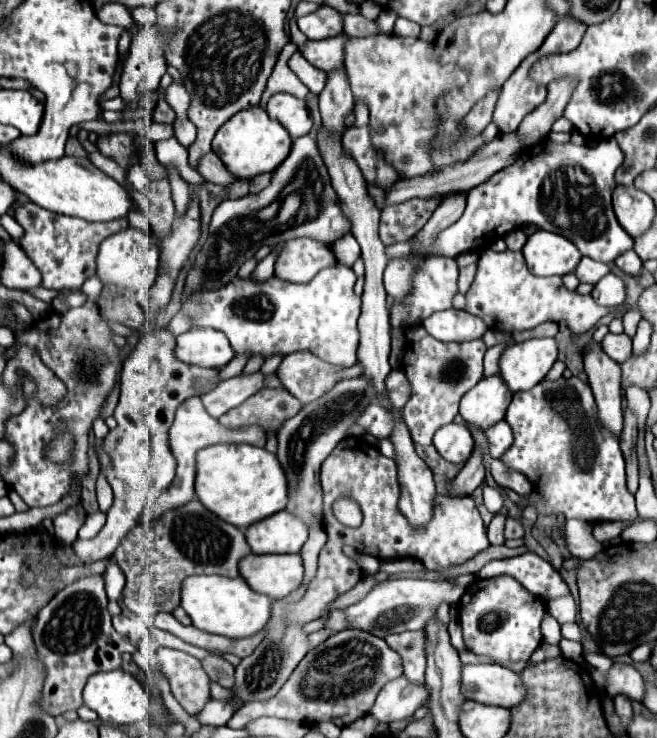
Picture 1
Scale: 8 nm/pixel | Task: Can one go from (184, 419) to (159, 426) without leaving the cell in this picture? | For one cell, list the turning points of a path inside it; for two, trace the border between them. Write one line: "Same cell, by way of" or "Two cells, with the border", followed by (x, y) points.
Two cells, with the border (174, 479), (177, 461), (169, 446), (169, 430), (174, 422), (177, 408), (185, 400), (193, 396), (201, 397)

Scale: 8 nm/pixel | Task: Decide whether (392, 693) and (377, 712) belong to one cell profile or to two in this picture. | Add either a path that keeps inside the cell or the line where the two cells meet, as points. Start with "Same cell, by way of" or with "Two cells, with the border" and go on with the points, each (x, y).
Same cell, by way of (387, 706)

